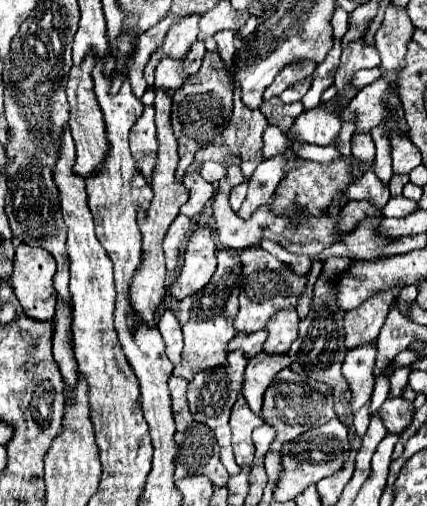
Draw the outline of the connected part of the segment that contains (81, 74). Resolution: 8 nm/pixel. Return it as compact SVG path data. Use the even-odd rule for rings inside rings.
M92 54L84 56L84 62L80 66L72 66L70 74L68 74L68 84L66 84L66 94L68 94L68 104L70 104L70 128L72 128L72 136L76 142L76 164L74 164L74 174L80 174L84 178L88 178L92 172L96 172L100 168L100 164L106 158L108 152L108 142L106 142L106 134L104 134L104 120L100 114L100 106L96 102L96 94L94 94L94 84L92 84L92 68L94 68L96 60Z

